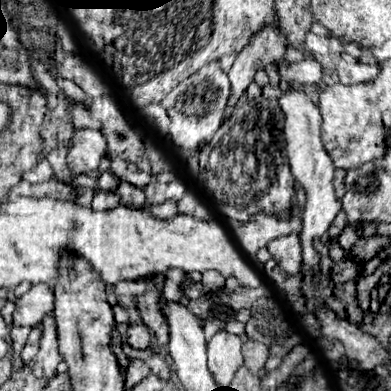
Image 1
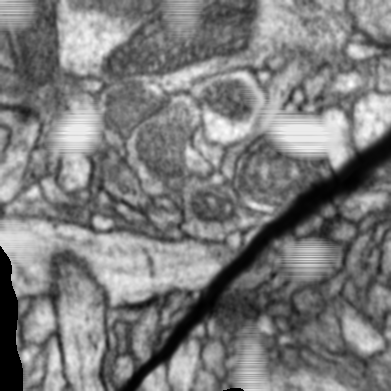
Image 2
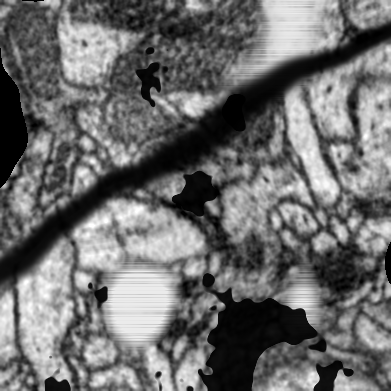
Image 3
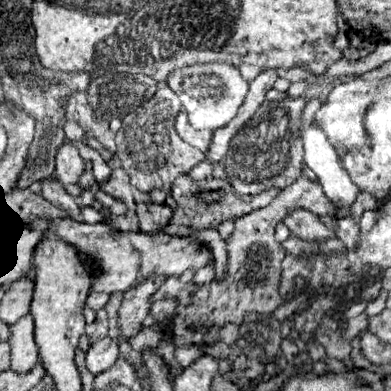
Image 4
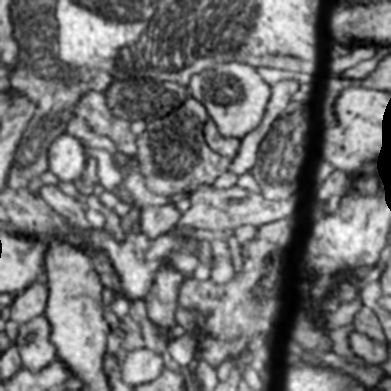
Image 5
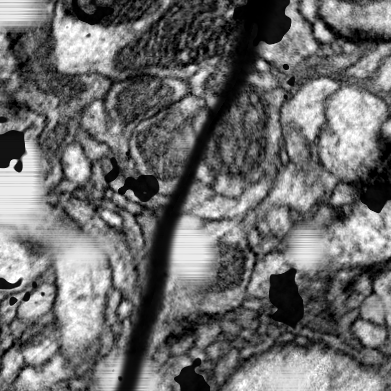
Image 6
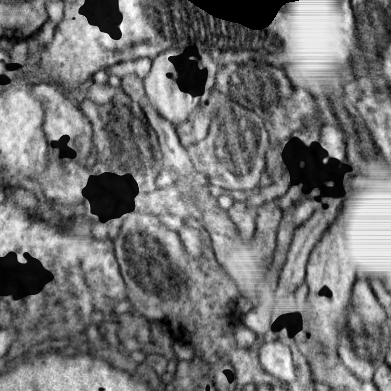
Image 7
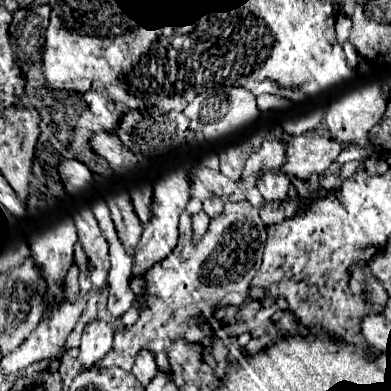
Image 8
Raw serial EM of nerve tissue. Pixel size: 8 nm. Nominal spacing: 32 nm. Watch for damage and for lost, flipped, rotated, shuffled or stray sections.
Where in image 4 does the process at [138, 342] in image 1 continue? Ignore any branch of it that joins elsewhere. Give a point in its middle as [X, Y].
[102, 354]

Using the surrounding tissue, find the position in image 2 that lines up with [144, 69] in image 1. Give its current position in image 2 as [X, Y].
[173, 54]

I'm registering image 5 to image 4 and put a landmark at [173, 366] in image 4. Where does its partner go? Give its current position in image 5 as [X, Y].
[210, 377]

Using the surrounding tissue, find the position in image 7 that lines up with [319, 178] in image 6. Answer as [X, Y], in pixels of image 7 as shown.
[49, 182]

